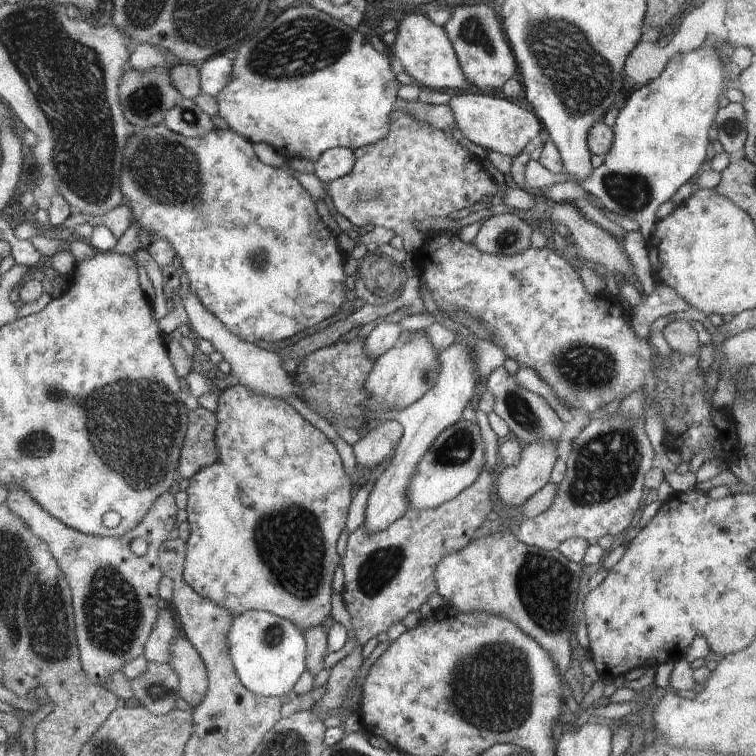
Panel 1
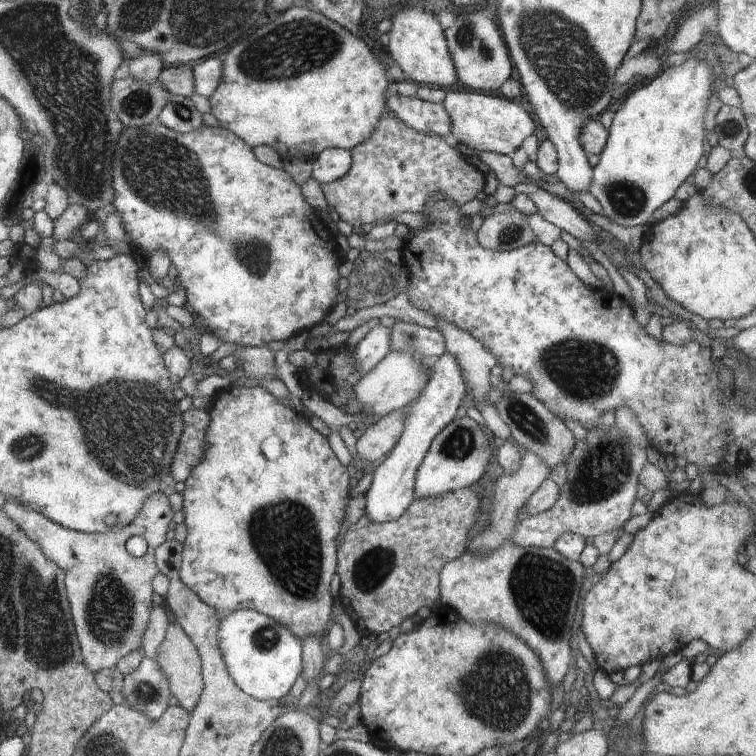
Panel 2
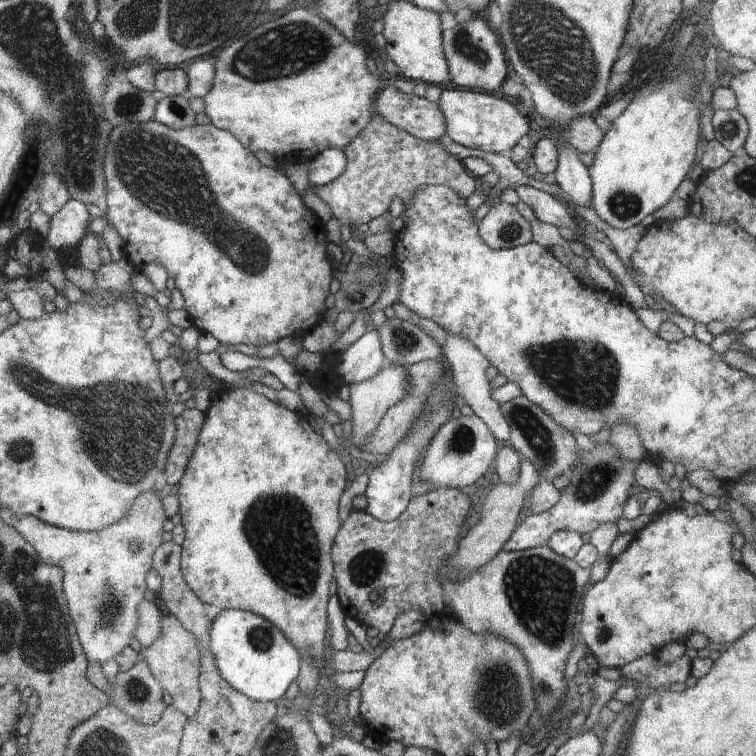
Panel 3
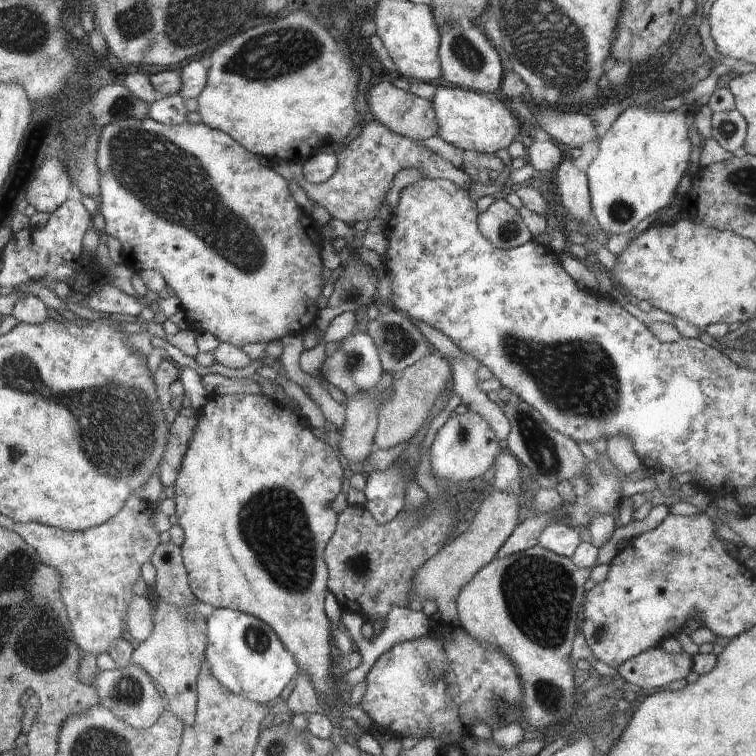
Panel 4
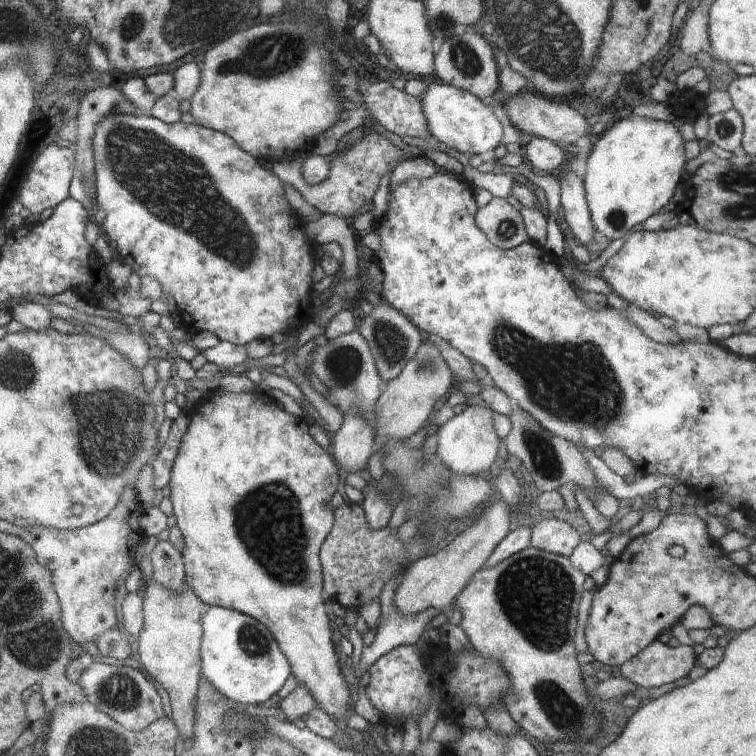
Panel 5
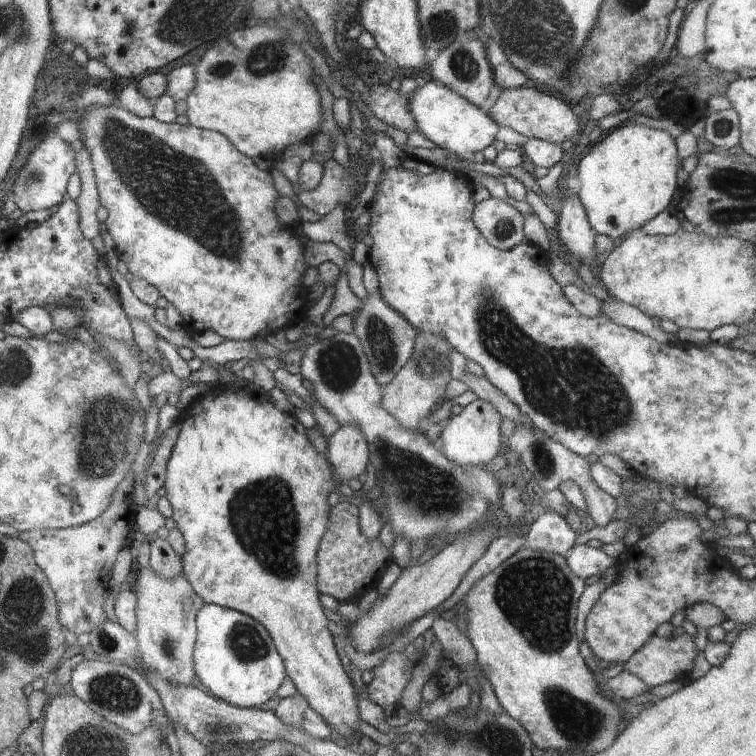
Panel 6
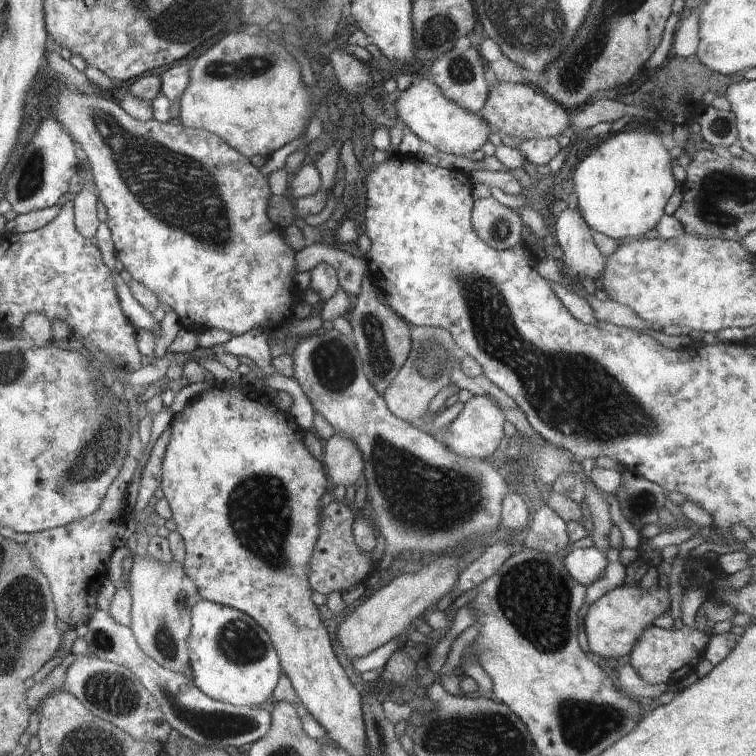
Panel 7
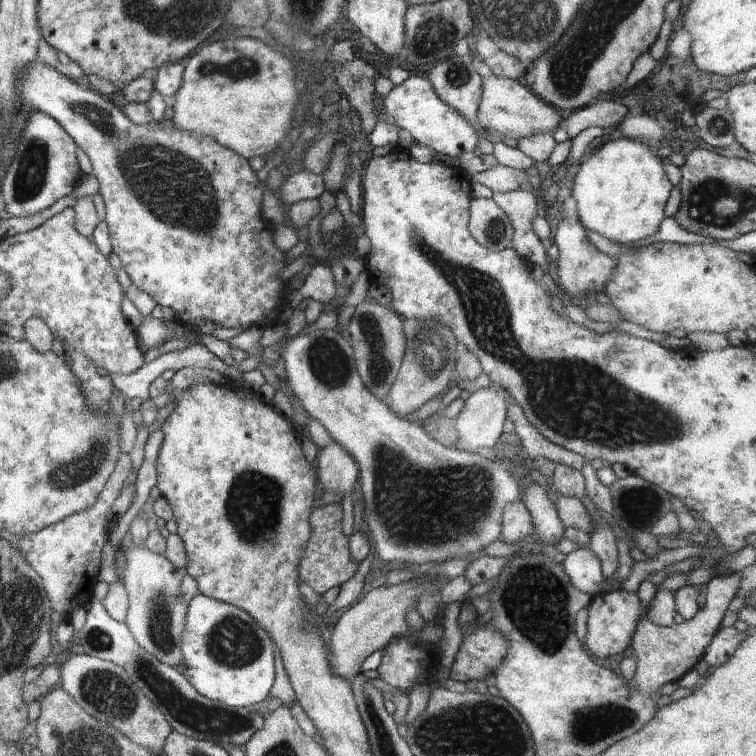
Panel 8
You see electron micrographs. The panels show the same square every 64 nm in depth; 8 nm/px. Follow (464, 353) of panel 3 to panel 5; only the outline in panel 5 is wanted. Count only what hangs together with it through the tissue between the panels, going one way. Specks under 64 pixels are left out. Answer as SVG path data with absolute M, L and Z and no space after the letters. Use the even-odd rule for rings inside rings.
M423 335L434 343L442 353L446 364L450 367L454 380L458 382L464 380L474 380L479 382L482 390L479 395L465 394L468 397L466 404L482 405L488 407L493 412L493 421L499 438L506 438L511 430L511 422L508 418L511 413L508 395L496 387L490 380L478 380L472 370L469 358L466 358L459 350L452 348L445 340L433 335Z

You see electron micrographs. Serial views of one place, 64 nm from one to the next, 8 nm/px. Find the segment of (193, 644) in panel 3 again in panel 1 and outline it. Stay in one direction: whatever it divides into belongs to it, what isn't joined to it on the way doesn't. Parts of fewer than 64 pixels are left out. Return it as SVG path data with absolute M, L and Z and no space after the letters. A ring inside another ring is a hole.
M180 634L170 644L170 668L178 674L178 694L190 706L198 706L208 690L208 674L200 654L187 638Z

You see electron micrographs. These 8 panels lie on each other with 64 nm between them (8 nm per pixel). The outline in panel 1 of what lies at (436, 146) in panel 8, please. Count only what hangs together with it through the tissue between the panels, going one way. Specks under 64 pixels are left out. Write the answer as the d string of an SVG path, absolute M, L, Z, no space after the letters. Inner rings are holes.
M456 94L449 104L458 130L485 151L492 150L513 158L524 152L529 141L540 134L538 118L530 110L520 108L518 104L504 98L484 94Z

